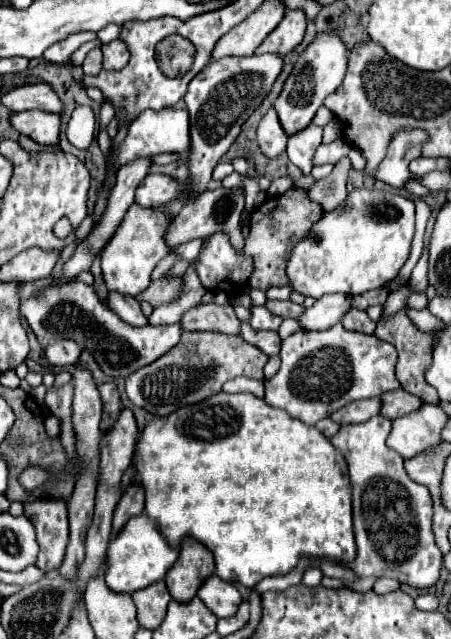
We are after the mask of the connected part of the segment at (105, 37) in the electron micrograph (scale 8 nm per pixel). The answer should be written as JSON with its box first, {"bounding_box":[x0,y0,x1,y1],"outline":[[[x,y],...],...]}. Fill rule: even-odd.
{"bounding_box":[97,25,119,43],"outline":[[[107,25],[107,27],[103,27],[99,33],[97,33],[97,39],[101,41],[101,43],[109,43],[109,41],[113,41],[113,39],[117,39],[119,37],[119,25]]]}

